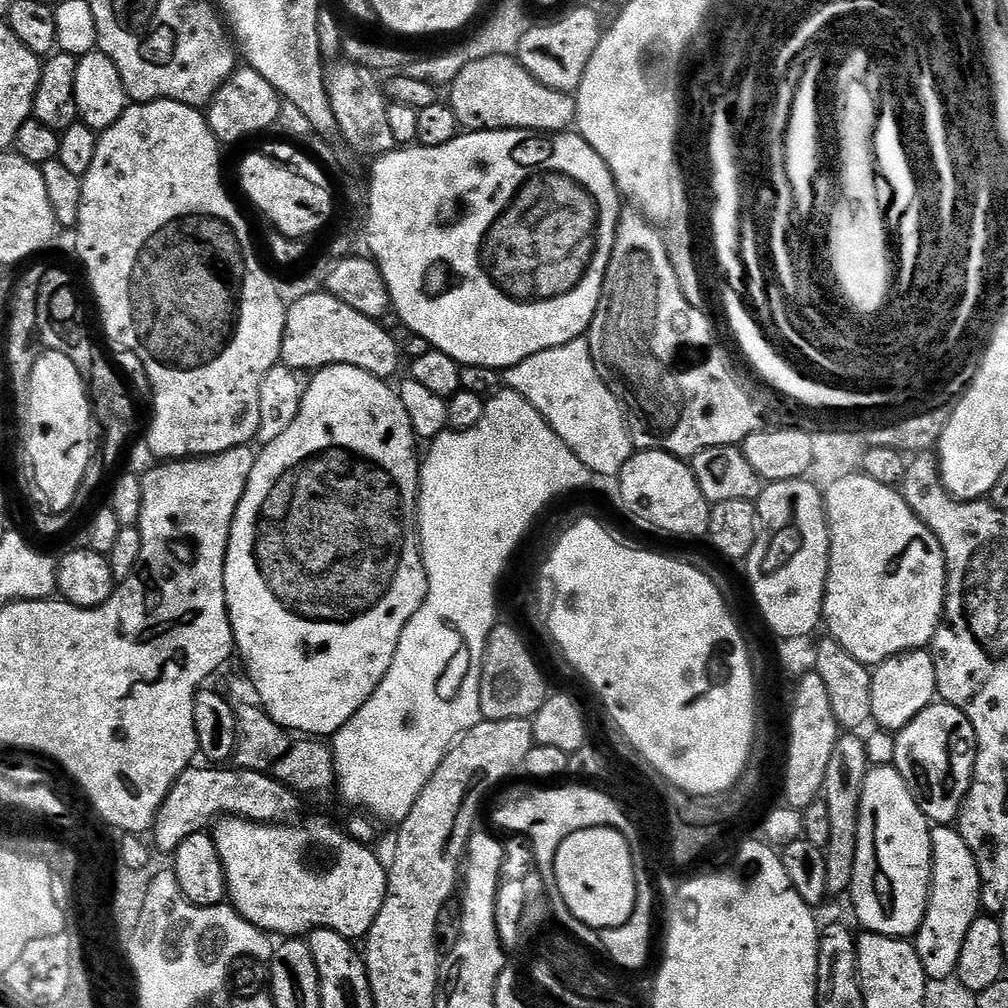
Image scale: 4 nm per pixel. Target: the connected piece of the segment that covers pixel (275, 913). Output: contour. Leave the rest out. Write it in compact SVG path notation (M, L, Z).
M224 818L215 825L218 858L222 858L228 883L227 899L246 922L280 938L300 938L314 928L334 930L353 942L367 937L386 898L388 868L385 861L383 864L369 845L353 840L347 831L340 829L339 832L324 820L300 823L255 824L253 820Z

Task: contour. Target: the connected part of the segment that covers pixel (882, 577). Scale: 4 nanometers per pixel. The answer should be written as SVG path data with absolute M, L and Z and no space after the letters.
M851 474L846 477L837 477L823 489L824 512L828 516L828 537L830 538L830 554L828 555L828 581L824 591L824 618L823 627L828 627L827 635L836 640L858 662L875 666L886 662L891 656L897 656L900 652L915 652L924 650L931 645L934 634L938 630L941 620L944 619L944 592L948 589L948 575L946 574L946 562L942 554L942 546L938 538L934 538L931 530L924 525L910 510L910 506L904 501L904 497L891 484L883 484L873 476L863 474Z

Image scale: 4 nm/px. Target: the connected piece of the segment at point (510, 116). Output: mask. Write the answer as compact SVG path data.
M491 56L470 62L450 85L450 103L461 129L486 132L498 128L521 128L527 132L567 132L576 122L576 97L567 92L550 90L533 78L516 56Z

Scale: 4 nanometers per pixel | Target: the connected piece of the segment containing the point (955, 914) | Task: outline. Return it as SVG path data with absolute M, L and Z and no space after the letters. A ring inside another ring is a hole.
M933 827L932 891L928 894L924 921L914 937L916 953L929 981L950 980L956 976L958 958L962 958L962 942L966 942L966 934L970 934L970 926L974 926L981 912L978 862L974 862L970 846L966 846L962 834L955 827Z

